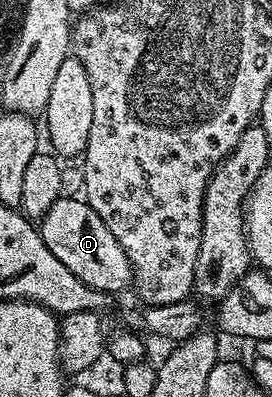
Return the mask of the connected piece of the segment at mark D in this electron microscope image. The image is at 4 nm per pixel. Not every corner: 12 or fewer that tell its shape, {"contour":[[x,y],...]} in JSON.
{"contour":[[61,196],[39,219],[46,248],[113,296],[132,265],[83,197]]}

